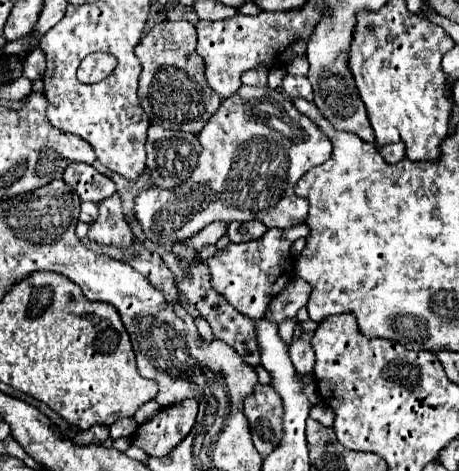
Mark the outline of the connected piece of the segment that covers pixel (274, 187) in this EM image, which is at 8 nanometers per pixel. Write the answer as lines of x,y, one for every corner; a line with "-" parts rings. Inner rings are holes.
242,84
236,94
220,102
220,108
210,116
196,138
202,144
202,152
198,156
194,172
184,184
172,190
150,186
136,196
136,216
148,240
156,244
180,242
216,220
248,222
258,218
268,228
290,228
302,224
308,218
308,200
298,198
294,194
294,186
308,170
330,158
332,144
308,116
296,110
288,94
282,94
282,90
272,90
270,86
-
272,126
292,126
292,140
288,140

